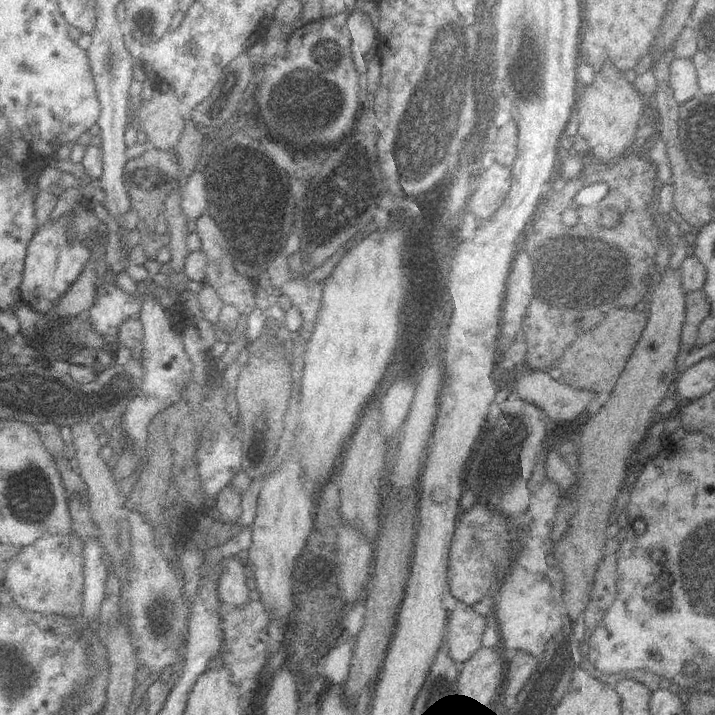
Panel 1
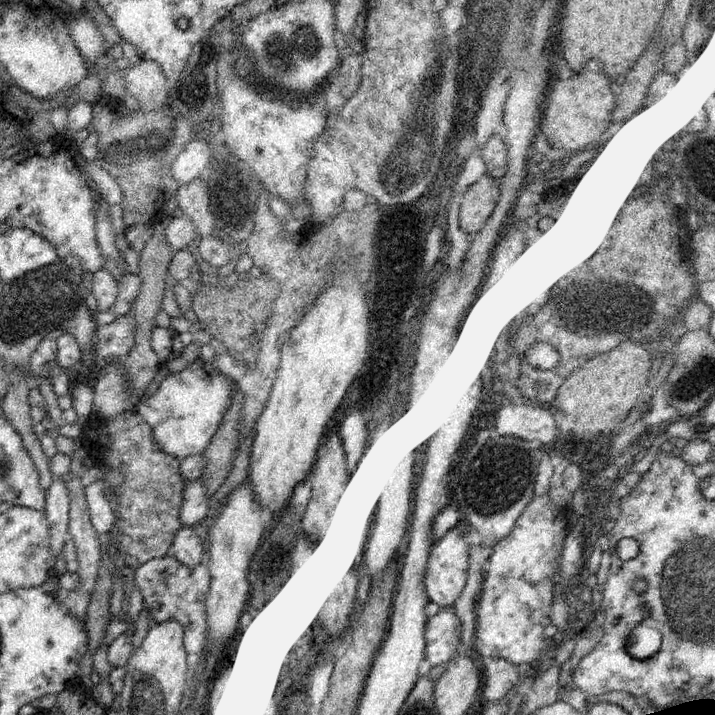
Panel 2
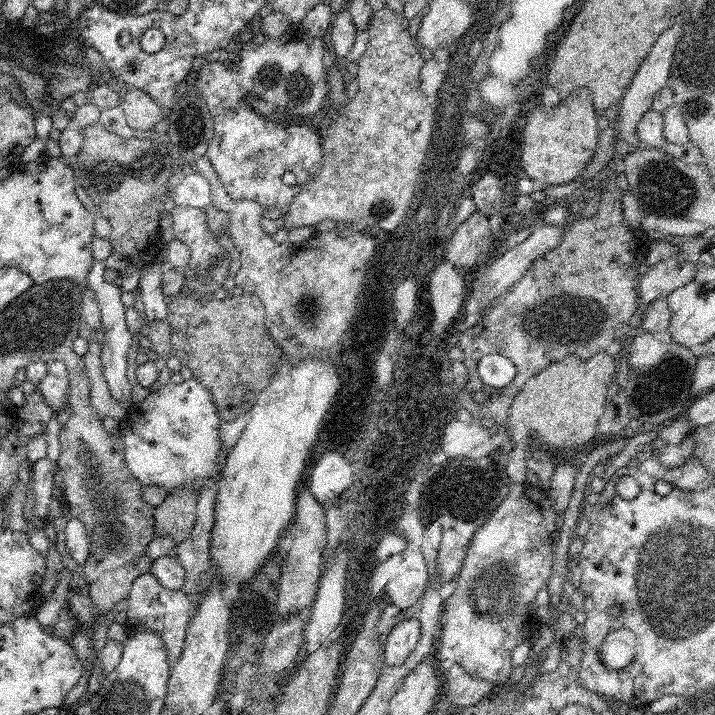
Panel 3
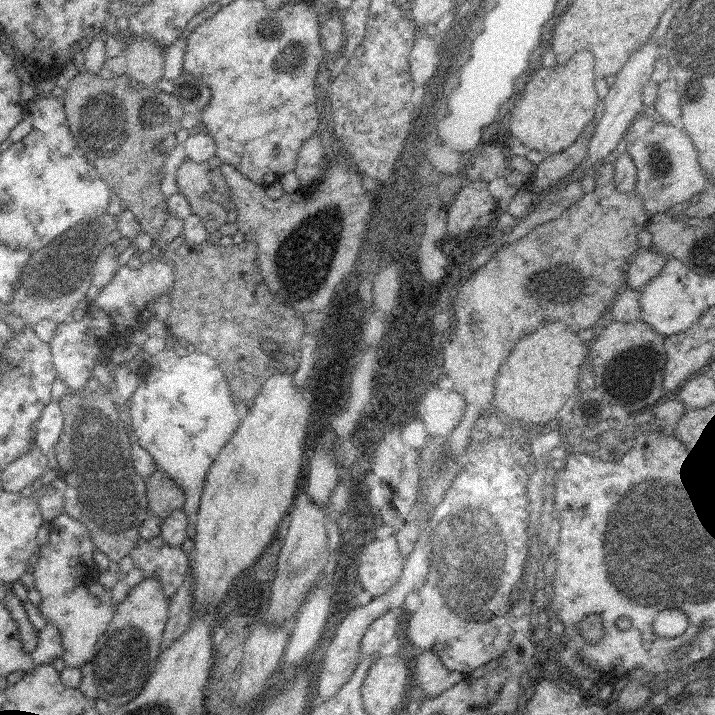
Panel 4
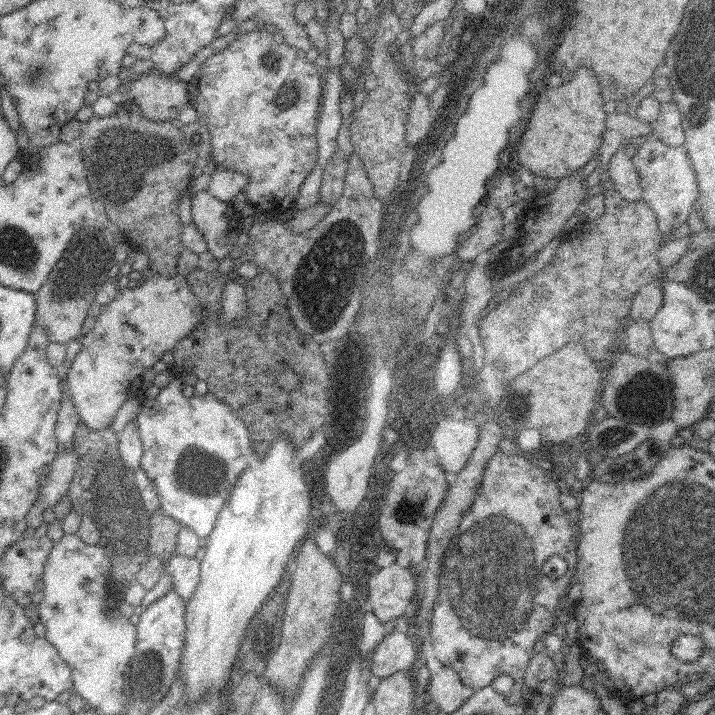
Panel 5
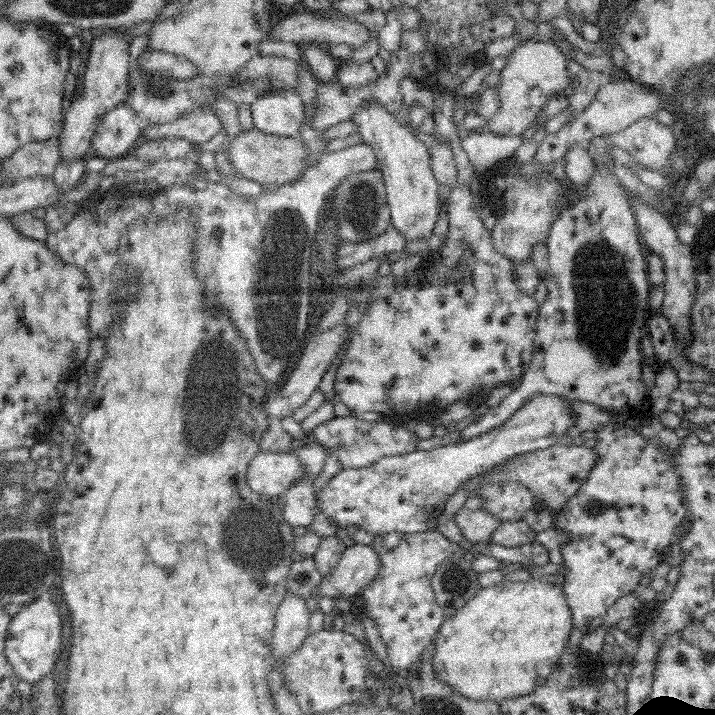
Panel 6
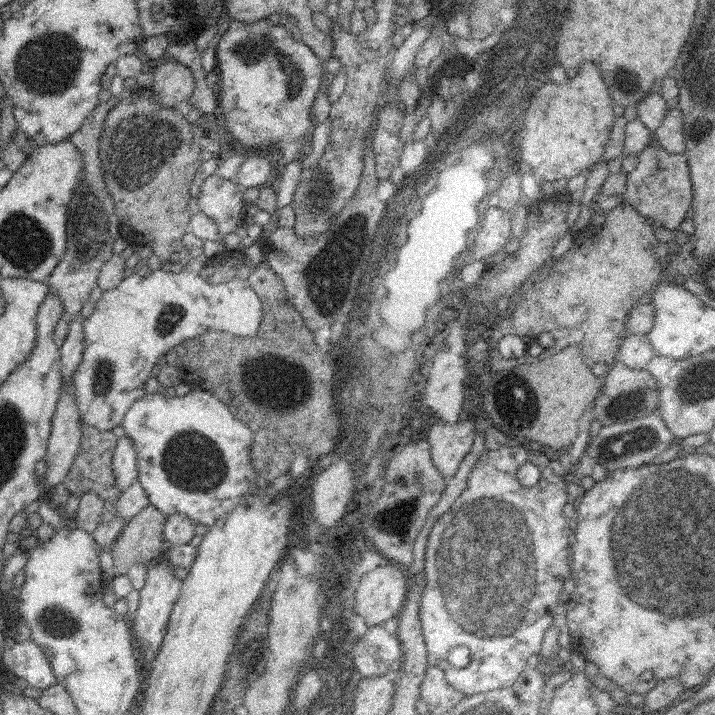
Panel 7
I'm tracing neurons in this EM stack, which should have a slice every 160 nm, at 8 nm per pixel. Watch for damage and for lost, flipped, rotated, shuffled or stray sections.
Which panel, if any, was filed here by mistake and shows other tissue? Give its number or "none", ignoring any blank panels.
6

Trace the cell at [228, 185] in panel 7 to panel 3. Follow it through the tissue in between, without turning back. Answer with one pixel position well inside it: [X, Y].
[189, 224]

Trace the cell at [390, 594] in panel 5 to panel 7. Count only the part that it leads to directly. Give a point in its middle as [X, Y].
[380, 595]

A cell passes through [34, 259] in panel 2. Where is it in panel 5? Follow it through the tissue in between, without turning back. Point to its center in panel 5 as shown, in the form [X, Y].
[16, 310]

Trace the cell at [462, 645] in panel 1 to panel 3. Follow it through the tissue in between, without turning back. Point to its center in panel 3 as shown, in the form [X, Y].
[404, 638]

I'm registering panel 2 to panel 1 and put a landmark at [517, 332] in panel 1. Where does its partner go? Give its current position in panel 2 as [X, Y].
[521, 360]

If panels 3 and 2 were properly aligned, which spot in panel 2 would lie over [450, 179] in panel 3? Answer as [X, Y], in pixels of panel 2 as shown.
[460, 144]

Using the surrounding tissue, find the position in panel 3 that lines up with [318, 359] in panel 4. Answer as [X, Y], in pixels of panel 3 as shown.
[327, 400]

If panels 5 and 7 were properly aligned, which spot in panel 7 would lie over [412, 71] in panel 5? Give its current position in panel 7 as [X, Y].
[419, 70]

